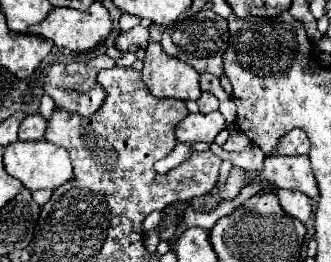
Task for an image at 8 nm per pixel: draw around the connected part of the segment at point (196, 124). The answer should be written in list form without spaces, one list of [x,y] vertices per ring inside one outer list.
[[[219,110],[207,112],[207,114],[197,112],[197,114],[185,116],[185,120],[181,120],[177,124],[175,134],[177,134],[179,142],[207,142],[207,144],[211,144],[223,128],[225,128],[225,118]]]

